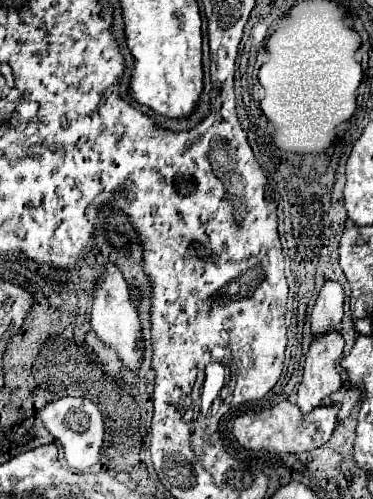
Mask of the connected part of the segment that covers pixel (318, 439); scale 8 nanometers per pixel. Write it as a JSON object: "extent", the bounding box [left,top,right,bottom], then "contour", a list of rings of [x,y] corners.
{"extent":[233,400,337,452],"contour":[[[283,400],[275,404],[273,408],[253,412],[253,414],[243,414],[235,420],[233,424],[233,434],[239,440],[241,446],[249,450],[267,450],[267,452],[307,452],[323,446],[329,436],[333,434],[337,422],[337,410],[333,406],[317,406],[311,410],[311,414],[301,414],[299,406],[291,404],[289,400]]]}

